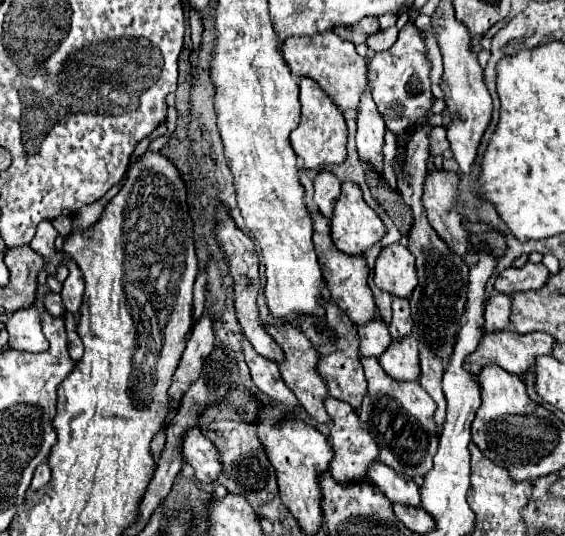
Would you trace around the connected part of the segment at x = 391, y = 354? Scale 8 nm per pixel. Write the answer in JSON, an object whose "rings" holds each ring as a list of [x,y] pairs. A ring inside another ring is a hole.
{"rings":[[[408,335],[400,341],[392,341],[384,355],[378,357],[384,371],[396,381],[418,381],[420,365],[418,365],[418,339]]]}

